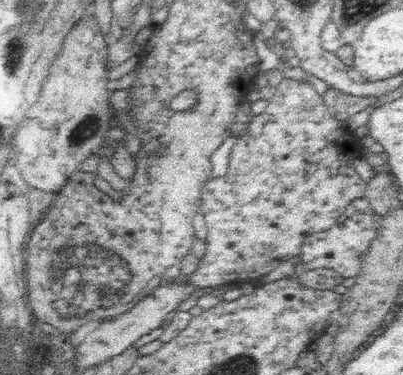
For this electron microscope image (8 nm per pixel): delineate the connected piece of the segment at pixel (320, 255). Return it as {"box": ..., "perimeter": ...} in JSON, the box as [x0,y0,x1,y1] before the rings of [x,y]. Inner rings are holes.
{"box":[299,196,376,278],"perimeter":[[[364,196],[355,198],[338,217],[335,226],[307,236],[303,241],[299,254],[304,270],[329,268],[337,271],[341,278],[357,277],[362,267],[361,256],[368,251],[370,242],[376,236],[374,213]]]}

